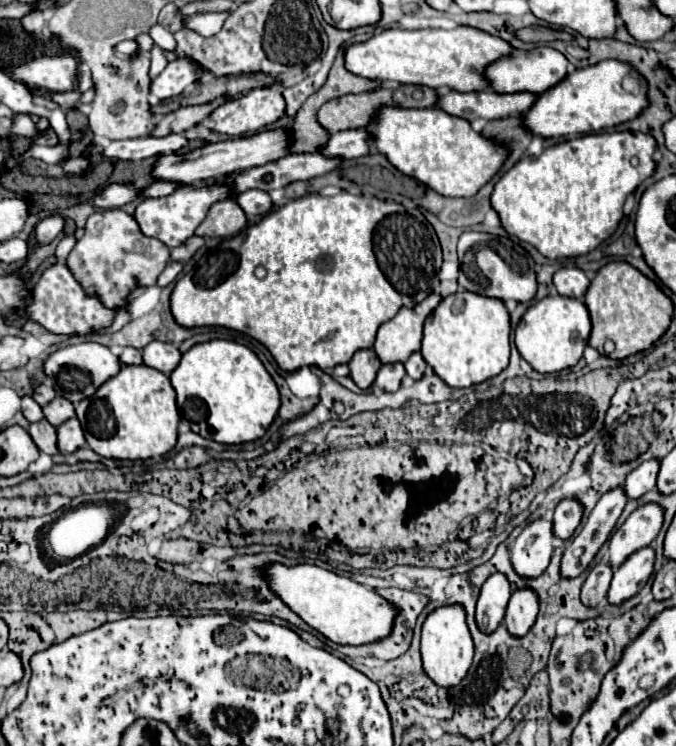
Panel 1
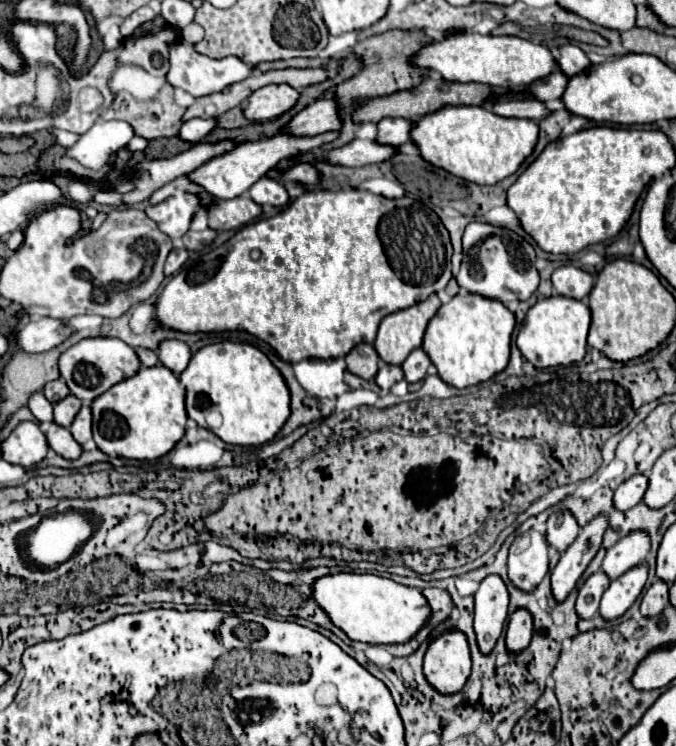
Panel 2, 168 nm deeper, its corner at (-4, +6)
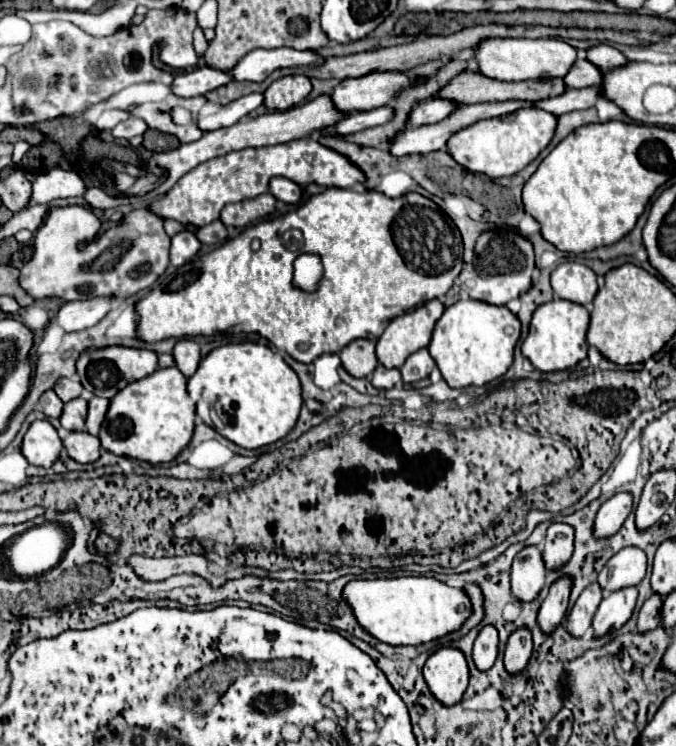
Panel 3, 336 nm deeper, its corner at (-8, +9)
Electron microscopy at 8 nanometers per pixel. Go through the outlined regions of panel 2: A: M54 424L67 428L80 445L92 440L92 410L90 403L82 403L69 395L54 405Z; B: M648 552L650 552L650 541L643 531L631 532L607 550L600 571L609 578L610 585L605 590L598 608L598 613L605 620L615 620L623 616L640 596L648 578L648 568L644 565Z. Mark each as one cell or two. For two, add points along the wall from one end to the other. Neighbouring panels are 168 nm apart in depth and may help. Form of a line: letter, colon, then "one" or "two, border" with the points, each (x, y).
A: two, border (82, 403), (80, 410), (74, 416), (68, 429)
B: two, border (643, 565), (631, 567), (618, 578), (610, 581)

